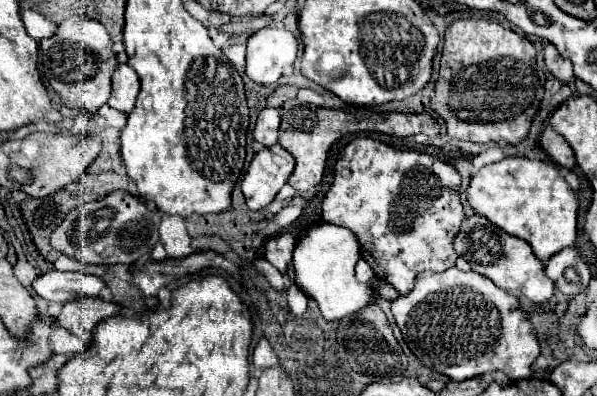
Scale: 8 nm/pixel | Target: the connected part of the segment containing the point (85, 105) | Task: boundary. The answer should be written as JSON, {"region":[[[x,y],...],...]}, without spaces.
{"region":[[[69,17],[59,23],[57,33],[39,43],[41,47],[41,67],[47,83],[61,97],[63,105],[71,109],[81,109],[95,113],[107,103],[111,95],[111,75],[117,67],[117,57],[113,53],[113,41],[103,29],[103,25],[89,17]]]}

